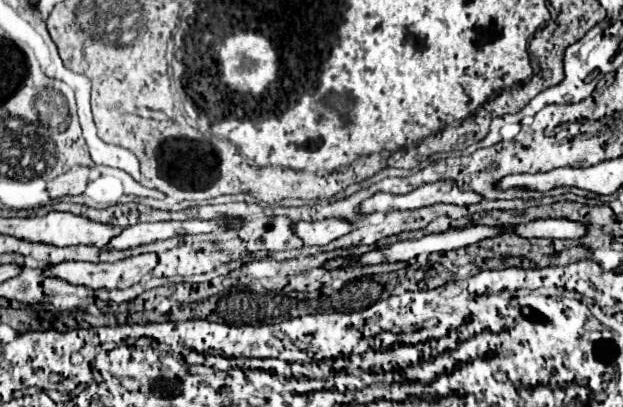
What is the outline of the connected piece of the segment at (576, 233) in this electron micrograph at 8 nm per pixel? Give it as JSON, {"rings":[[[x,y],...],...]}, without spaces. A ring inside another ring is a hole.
{"rings":[[[534,219],[514,227],[518,237],[546,237],[546,239],[582,239],[588,233],[588,223],[570,219]]]}

